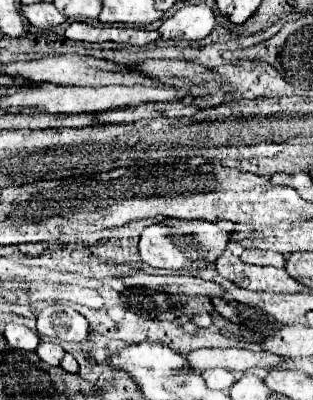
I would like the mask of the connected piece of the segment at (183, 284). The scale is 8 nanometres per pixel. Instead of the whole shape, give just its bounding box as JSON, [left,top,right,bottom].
[124,274,226,298]

